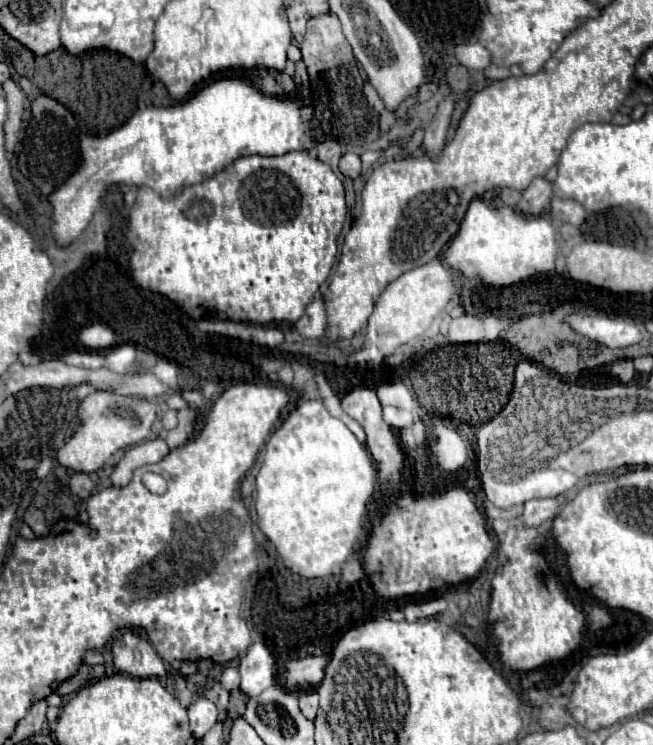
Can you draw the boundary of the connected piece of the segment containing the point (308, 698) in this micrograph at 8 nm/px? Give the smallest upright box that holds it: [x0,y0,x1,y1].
[299,689,319,721]

